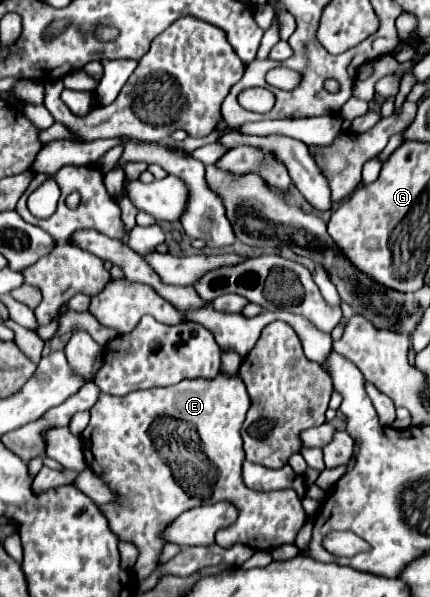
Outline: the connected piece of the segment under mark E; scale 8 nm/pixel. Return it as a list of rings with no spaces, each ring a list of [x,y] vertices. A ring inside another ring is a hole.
[[[220,373],[214,379],[184,379],[170,387],[154,387],[144,391],[134,391],[124,397],[114,397],[102,393],[98,403],[90,409],[90,423],[82,433],[82,451],[86,463],[92,471],[102,477],[114,491],[118,491],[120,501],[110,505],[100,505],[108,517],[110,529],[122,539],[138,547],[140,555],[134,565],[138,579],[148,577],[156,567],[166,545],[162,531],[184,511],[212,505],[218,501],[234,503],[242,513],[240,519],[216,533],[216,543],[230,547],[234,543],[244,543],[252,549],[274,549],[286,543],[294,543],[298,531],[306,523],[306,513],[302,509],[300,497],[296,491],[278,489],[278,491],[254,491],[242,483],[242,437],[240,429],[250,407],[250,395],[246,385],[238,375]]]

